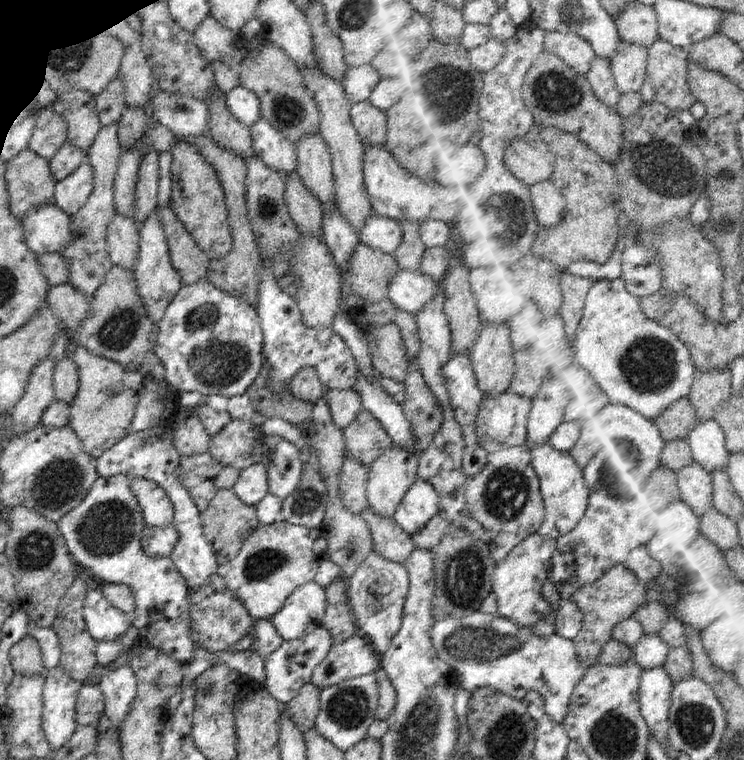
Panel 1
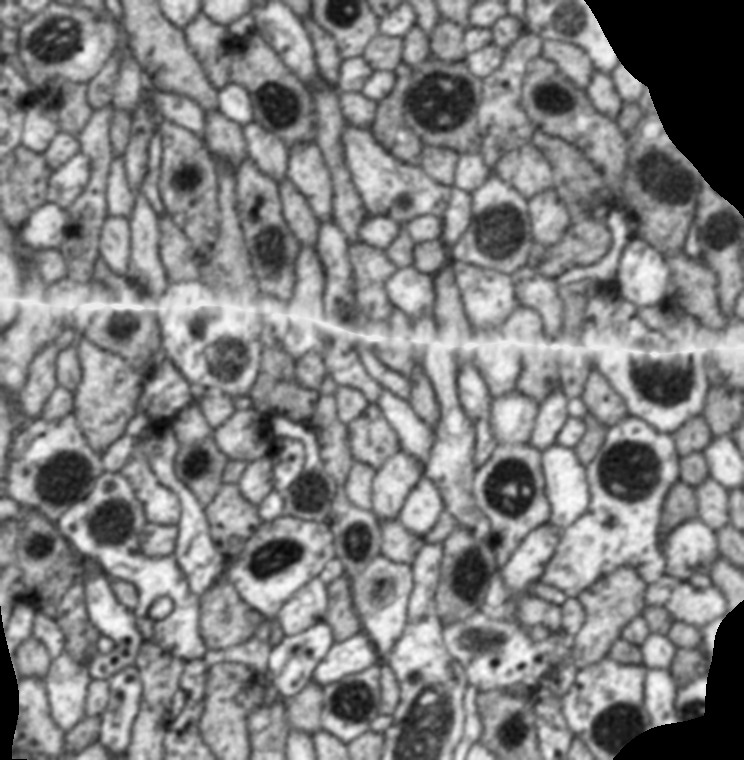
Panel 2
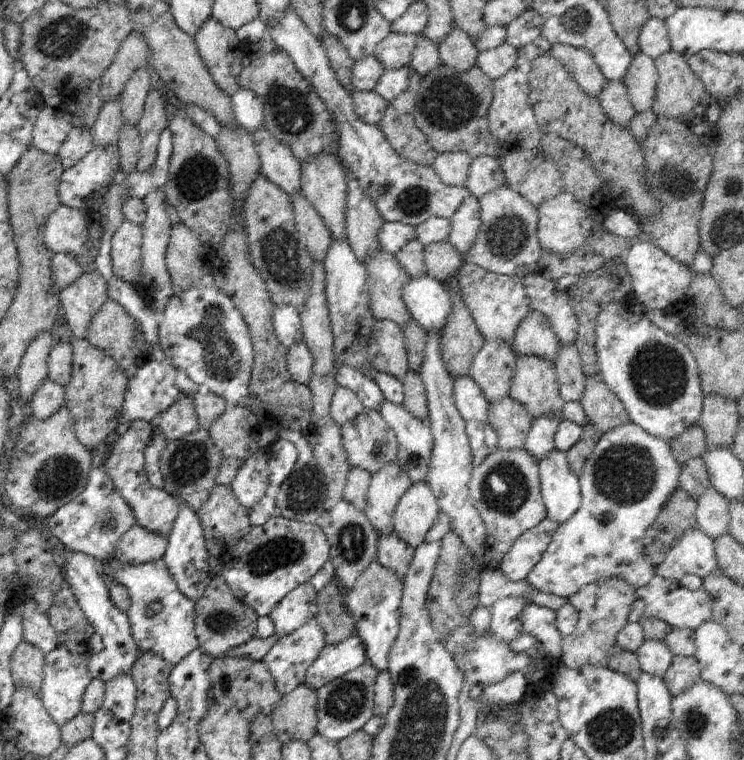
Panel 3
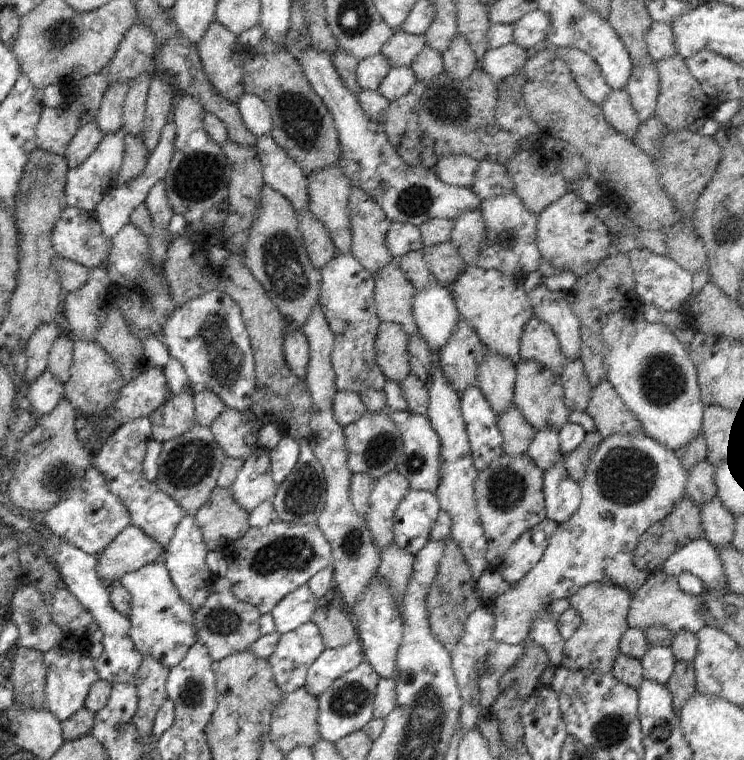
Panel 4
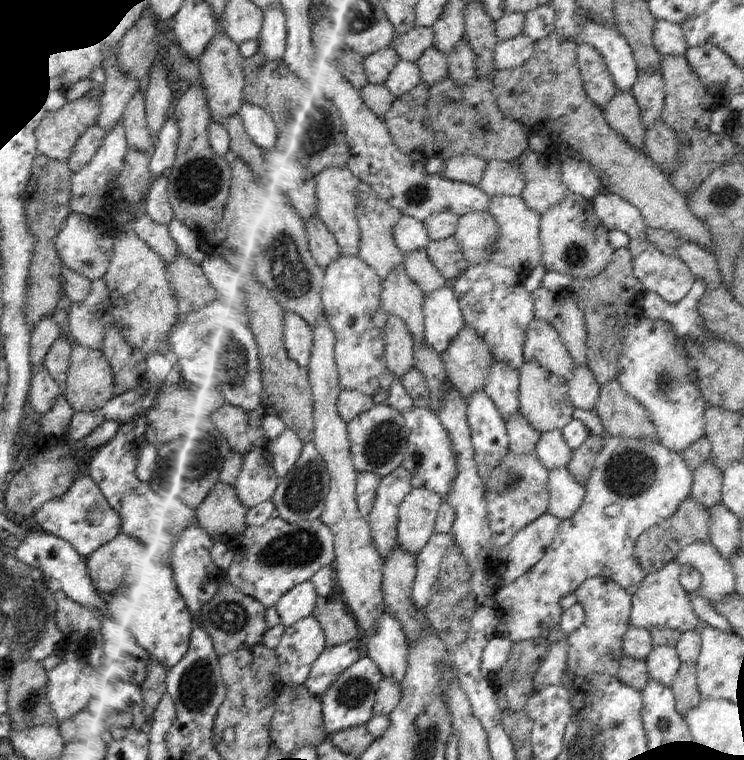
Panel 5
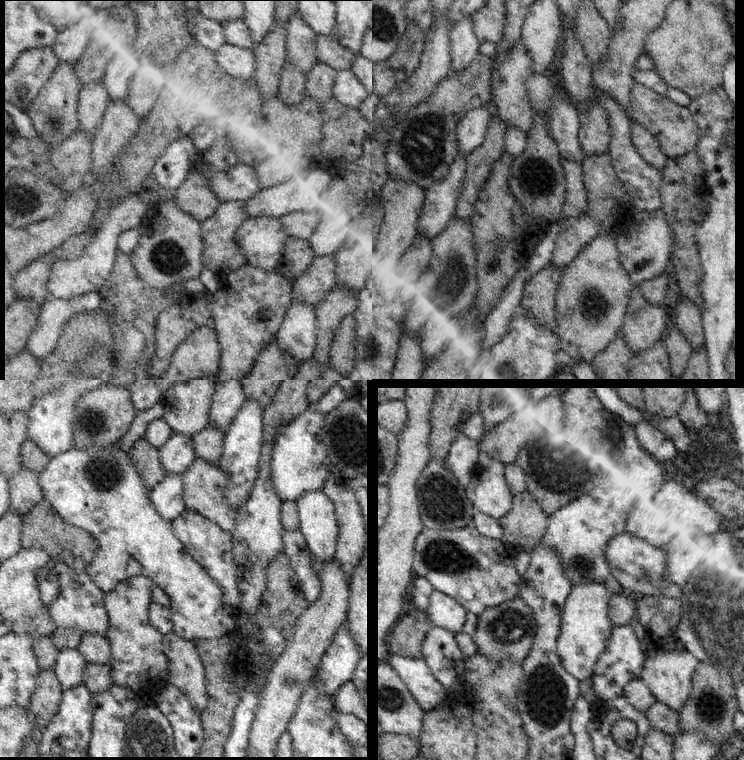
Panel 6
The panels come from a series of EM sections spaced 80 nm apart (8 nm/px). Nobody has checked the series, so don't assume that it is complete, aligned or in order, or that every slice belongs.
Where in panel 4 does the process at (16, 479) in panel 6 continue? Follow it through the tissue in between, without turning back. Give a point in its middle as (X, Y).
(701, 484)

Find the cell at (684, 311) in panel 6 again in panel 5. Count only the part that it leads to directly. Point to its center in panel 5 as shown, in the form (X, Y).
(45, 333)

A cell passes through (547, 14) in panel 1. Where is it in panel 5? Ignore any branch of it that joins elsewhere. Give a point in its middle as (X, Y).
(570, 22)

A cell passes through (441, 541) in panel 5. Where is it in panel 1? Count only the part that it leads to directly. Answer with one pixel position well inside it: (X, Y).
(424, 733)

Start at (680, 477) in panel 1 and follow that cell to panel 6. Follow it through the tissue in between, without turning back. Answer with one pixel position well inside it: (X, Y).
(4, 541)

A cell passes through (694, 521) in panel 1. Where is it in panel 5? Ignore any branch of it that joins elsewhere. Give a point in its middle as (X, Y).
(718, 581)

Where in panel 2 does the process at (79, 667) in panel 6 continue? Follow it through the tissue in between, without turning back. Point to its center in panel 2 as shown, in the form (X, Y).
(658, 651)

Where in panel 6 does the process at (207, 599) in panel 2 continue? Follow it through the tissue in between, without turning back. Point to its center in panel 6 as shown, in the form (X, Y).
(506, 632)

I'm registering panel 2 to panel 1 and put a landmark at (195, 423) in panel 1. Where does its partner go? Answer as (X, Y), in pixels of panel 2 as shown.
(199, 416)

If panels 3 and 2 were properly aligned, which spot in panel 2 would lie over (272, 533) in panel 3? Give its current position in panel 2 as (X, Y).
(280, 533)

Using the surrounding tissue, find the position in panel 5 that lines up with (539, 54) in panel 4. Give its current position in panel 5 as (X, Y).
(541, 48)

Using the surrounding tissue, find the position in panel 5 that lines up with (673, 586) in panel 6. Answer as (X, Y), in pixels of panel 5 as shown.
(68, 589)

